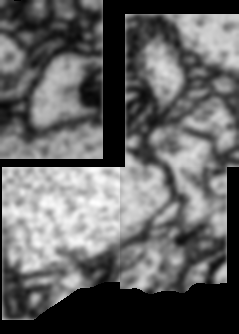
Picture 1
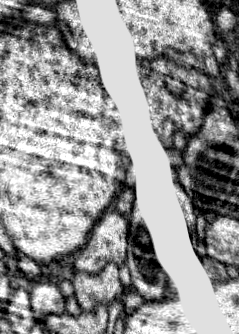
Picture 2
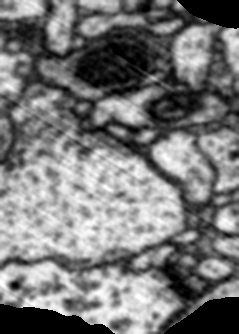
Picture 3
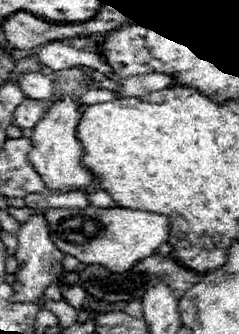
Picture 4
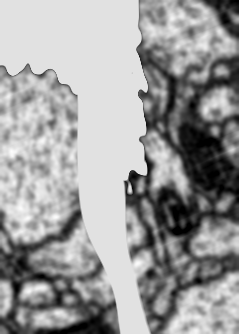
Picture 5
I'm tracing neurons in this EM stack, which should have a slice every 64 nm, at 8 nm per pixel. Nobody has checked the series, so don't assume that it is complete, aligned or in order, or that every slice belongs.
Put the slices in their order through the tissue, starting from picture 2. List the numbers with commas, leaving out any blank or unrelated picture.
2, 3, 5, 4, 1

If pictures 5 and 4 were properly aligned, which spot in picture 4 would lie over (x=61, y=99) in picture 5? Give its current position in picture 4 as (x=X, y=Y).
(x=213, y=192)

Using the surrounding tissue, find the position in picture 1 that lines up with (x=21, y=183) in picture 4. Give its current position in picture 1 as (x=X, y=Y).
(x=203, y=115)

